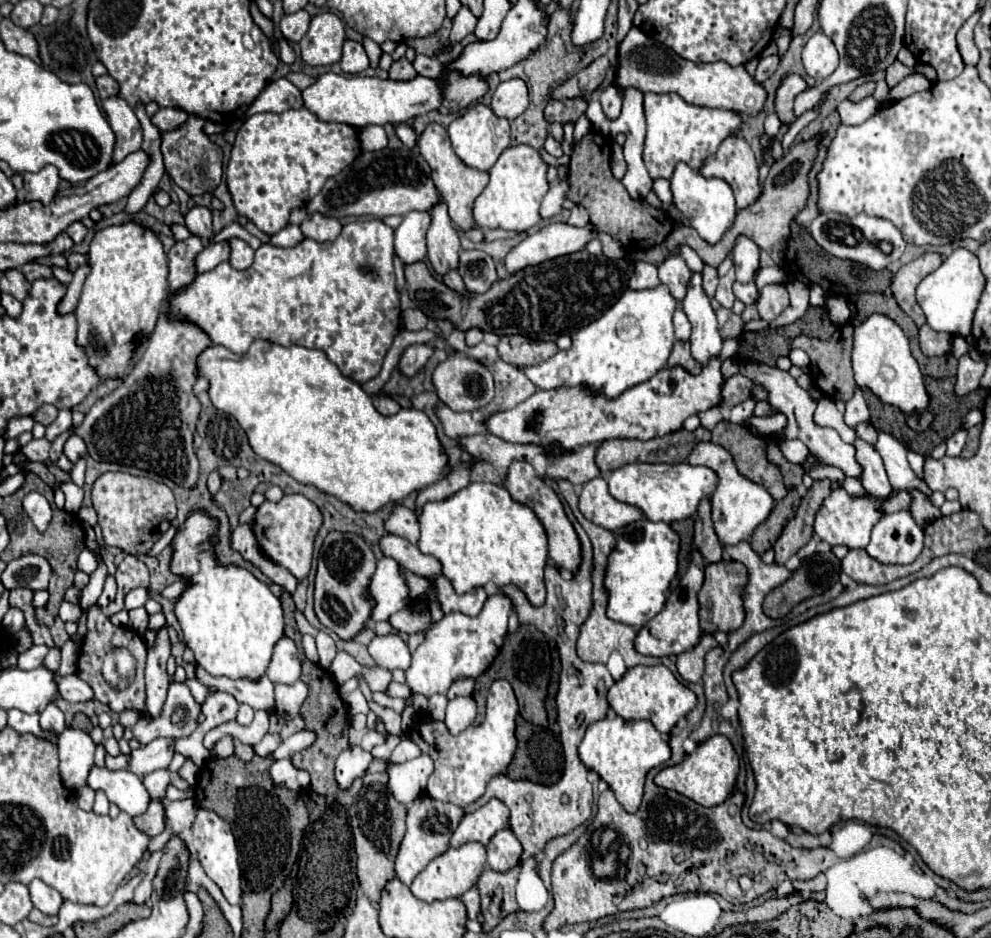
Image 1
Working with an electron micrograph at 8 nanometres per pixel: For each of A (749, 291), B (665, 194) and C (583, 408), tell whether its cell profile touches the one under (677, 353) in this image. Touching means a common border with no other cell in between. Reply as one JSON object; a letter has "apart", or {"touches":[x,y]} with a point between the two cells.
{"A":"apart","B":"apart","C":{"touches":[685,368]}}

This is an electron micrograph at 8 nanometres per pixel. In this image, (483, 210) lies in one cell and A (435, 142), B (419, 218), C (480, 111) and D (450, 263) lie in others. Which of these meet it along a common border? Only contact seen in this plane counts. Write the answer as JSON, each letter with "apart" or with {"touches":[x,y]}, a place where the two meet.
{"A":{"touches":[476,198]},"B":"apart","C":{"touches":[498,158]},"D":"apart"}

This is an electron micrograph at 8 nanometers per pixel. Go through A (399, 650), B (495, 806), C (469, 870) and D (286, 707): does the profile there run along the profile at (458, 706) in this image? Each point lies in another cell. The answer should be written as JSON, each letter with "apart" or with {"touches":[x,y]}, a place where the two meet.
{"A":"apart","B":"apart","C":"apart","D":"apart"}

